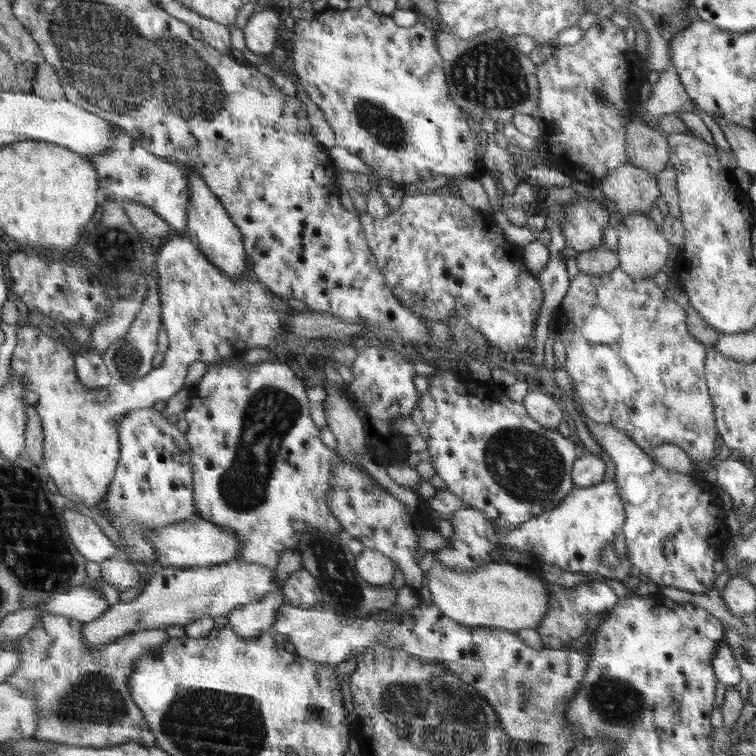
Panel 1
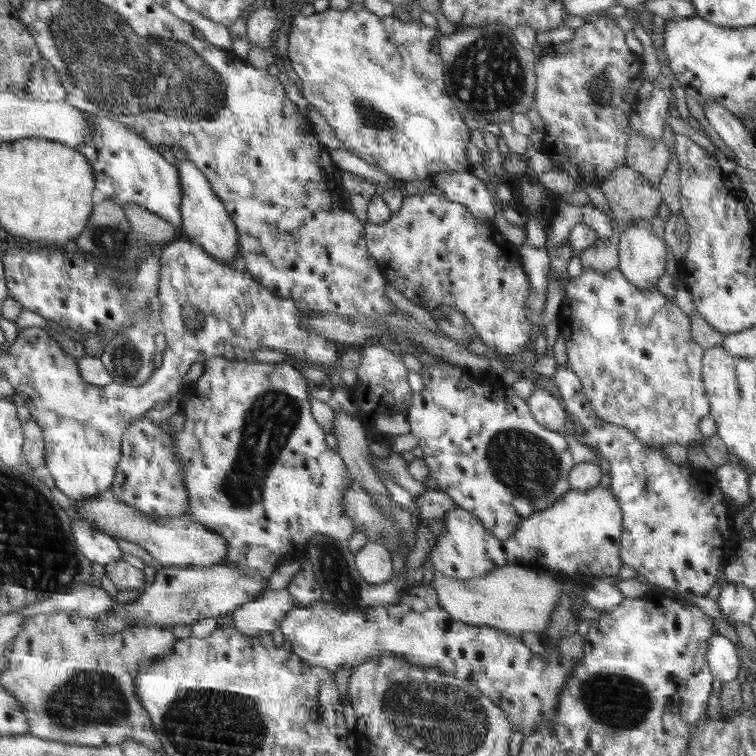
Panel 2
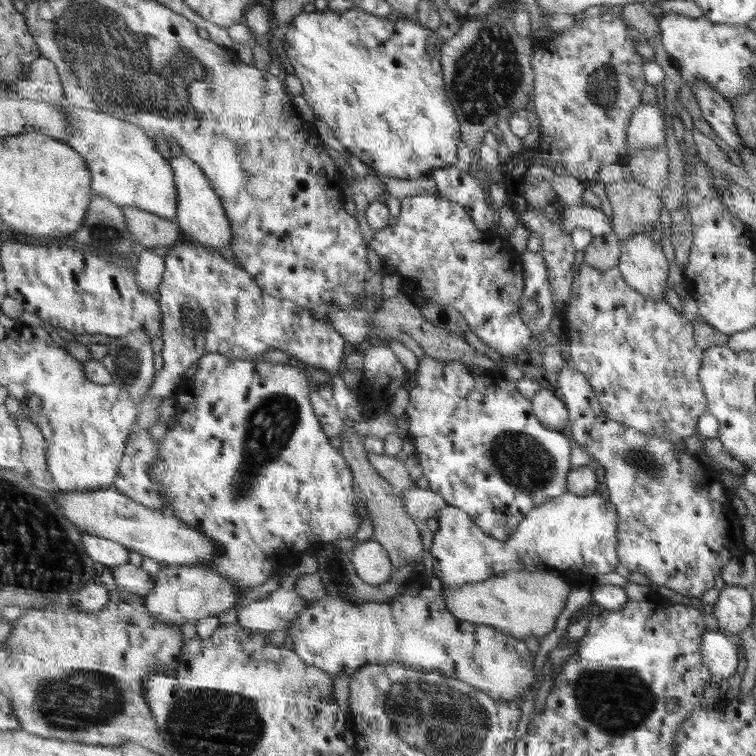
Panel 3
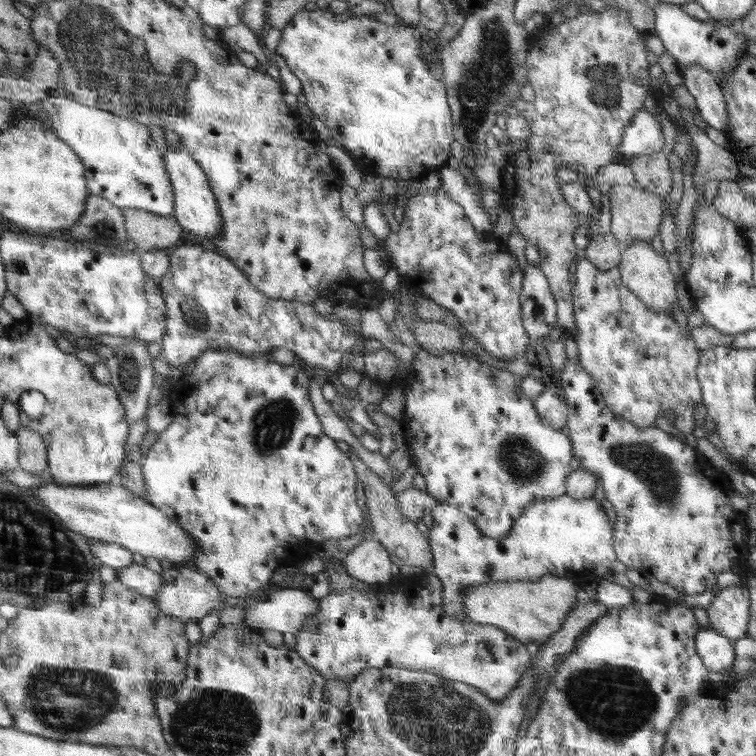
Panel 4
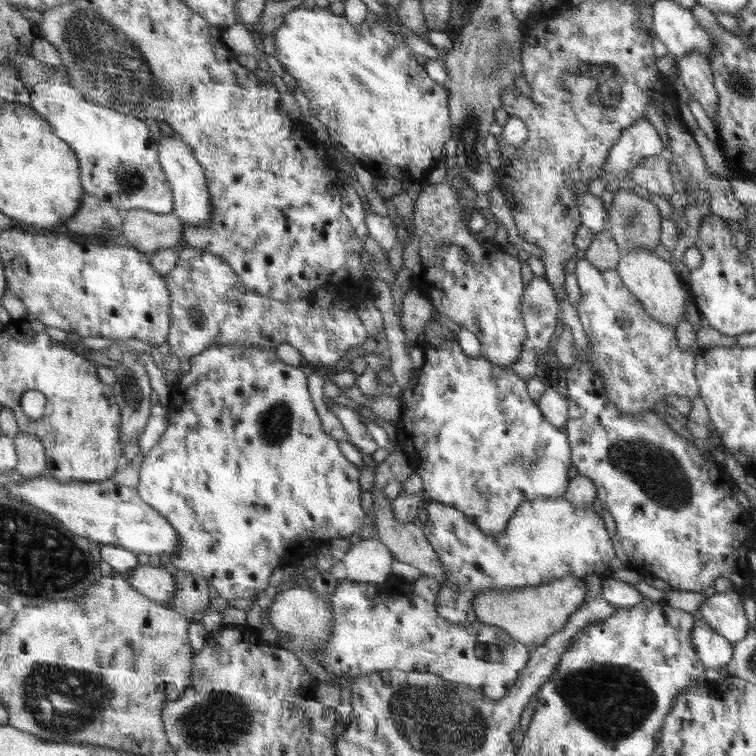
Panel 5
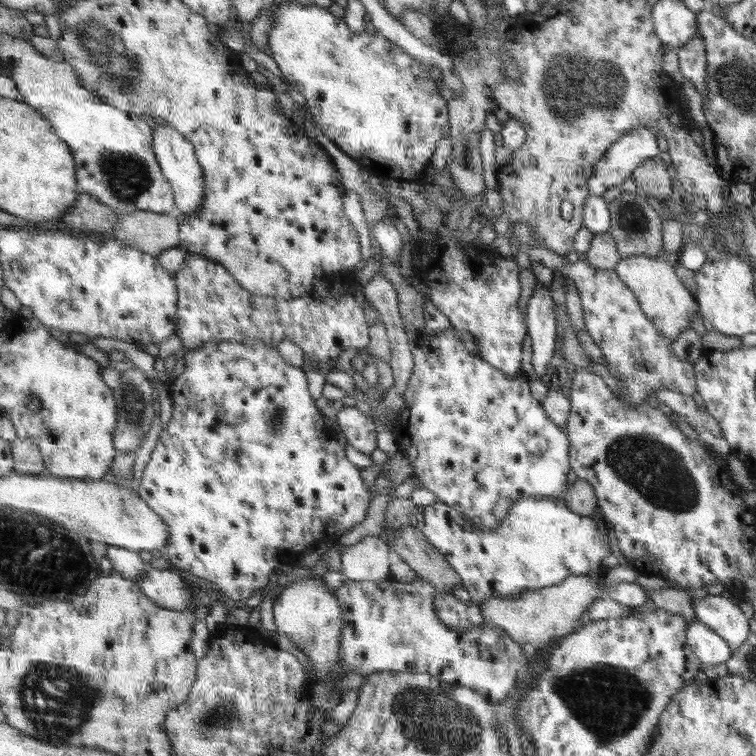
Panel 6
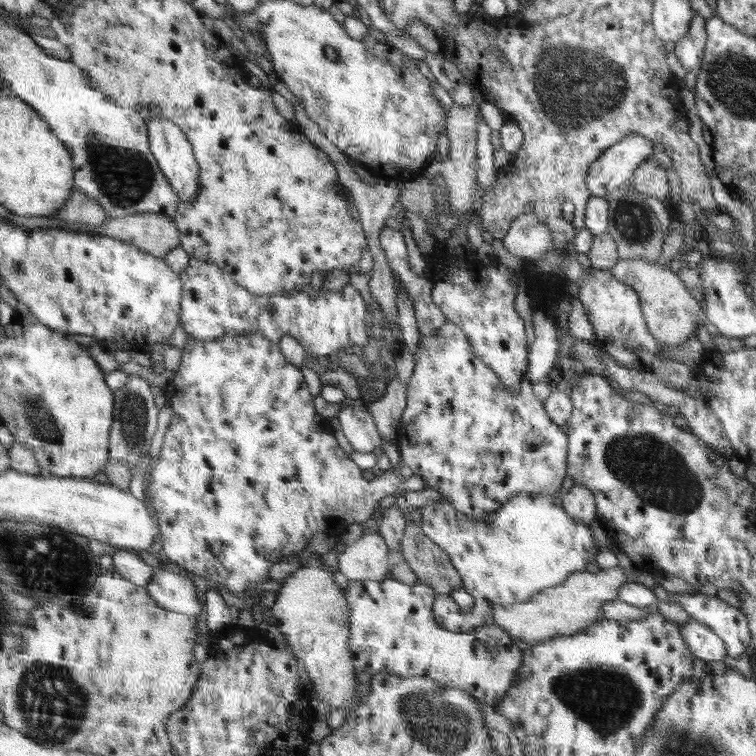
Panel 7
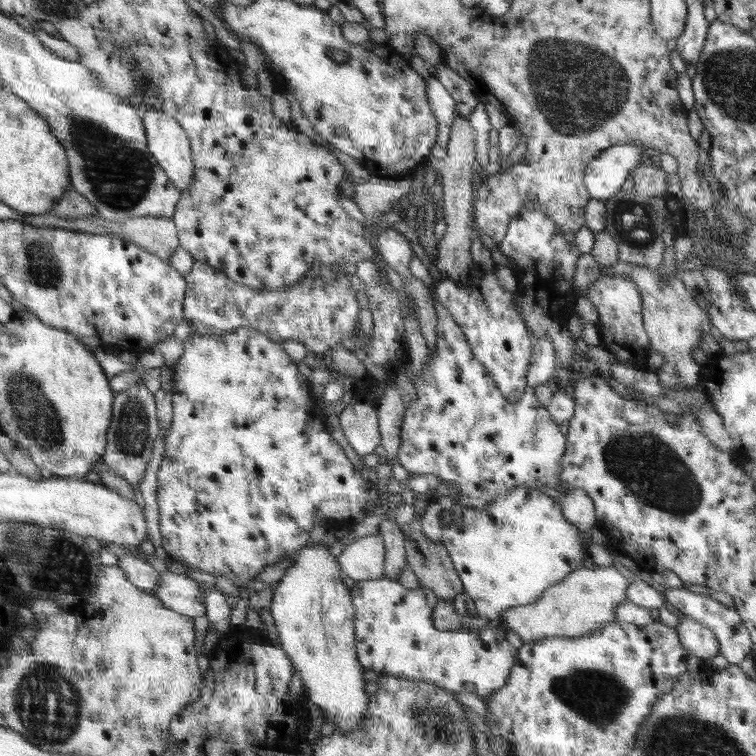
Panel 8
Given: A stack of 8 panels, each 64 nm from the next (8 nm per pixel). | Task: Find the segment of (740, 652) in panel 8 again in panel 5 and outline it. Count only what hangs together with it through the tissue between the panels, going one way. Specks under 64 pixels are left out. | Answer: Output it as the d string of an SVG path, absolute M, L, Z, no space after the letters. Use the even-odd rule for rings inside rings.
M736 589L715 593L700 607L702 622L711 626L717 634L726 638L731 644L743 641L748 632L748 620L744 614L746 594L738 594Z

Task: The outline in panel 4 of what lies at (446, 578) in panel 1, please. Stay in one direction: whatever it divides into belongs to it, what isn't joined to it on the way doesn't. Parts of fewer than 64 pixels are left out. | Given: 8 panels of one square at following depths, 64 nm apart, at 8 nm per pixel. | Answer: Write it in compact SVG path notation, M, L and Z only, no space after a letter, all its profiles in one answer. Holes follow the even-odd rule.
M544 574L535 582L486 582L463 591L463 612L466 620L497 626L521 642L534 641L540 645L540 643L546 643L548 638L563 628L564 621L570 616L570 611L578 605L575 597L579 591L570 576L558 578L550 574Z

